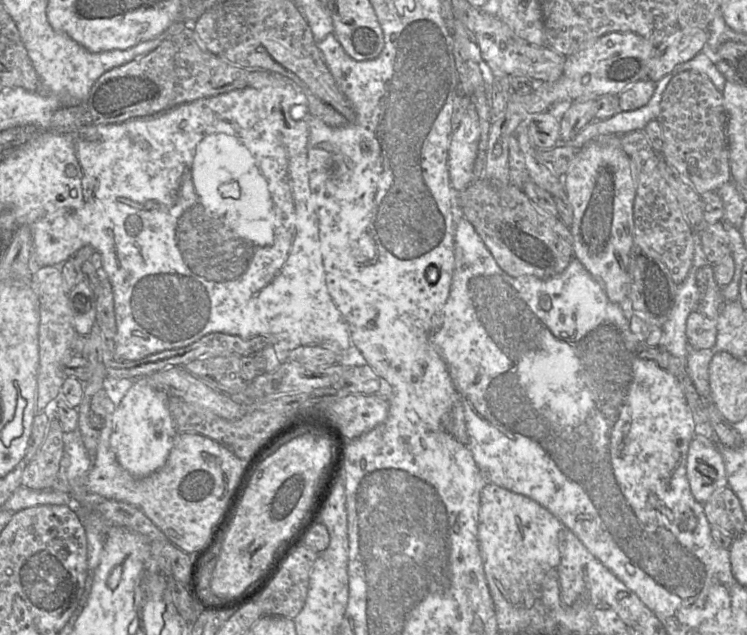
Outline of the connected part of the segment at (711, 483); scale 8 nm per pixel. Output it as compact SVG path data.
M695 435L689 444L686 472L691 493L701 504L715 491L727 486L721 453L710 440L701 435Z

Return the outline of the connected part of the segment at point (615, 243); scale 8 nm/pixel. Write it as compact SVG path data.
M591 141L570 163L563 177L563 188L573 208L573 222L569 230L573 238L574 258L600 283L612 303L621 304L628 295L629 252L634 243L635 167L621 147L602 146Z

